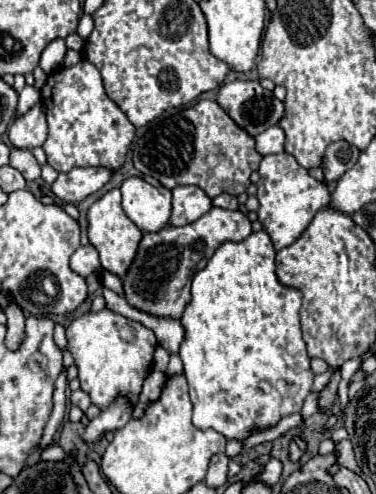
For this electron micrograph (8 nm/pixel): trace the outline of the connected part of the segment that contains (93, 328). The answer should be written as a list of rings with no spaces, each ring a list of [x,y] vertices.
[[[103,309],[99,313],[85,313],[65,329],[69,351],[79,369],[81,389],[91,397],[91,403],[101,411],[107,409],[117,397],[127,397],[131,405],[137,403],[143,381],[147,379],[157,347],[155,333],[137,321],[119,313]]]

